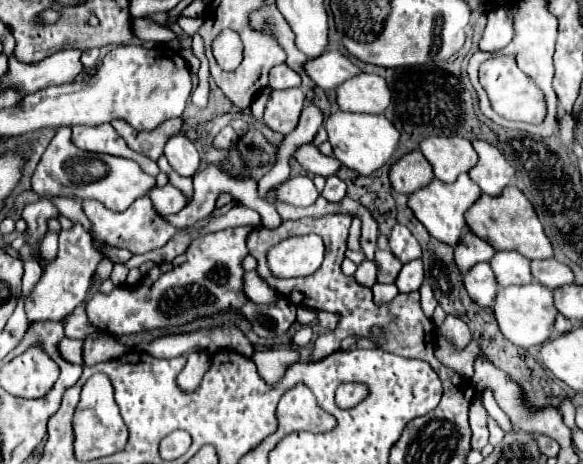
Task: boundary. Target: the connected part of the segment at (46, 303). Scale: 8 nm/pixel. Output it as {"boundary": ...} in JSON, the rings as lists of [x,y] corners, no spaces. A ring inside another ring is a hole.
{"boundary":[[[75,223],[75,227],[69,231],[61,231],[57,261],[53,261],[45,269],[31,297],[25,301],[27,319],[29,321],[39,321],[39,319],[55,321],[55,319],[63,319],[65,315],[69,315],[85,299],[89,283],[91,283],[91,275],[95,267],[99,265],[99,259],[103,259],[103,255],[95,249],[91,235],[79,223]]]}

